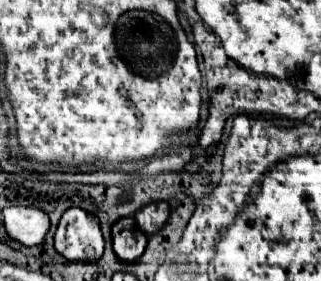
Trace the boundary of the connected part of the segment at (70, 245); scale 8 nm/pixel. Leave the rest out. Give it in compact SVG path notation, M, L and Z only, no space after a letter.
M69 208L59 220L57 232L55 232L55 250L65 256L67 260L83 260L83 262L95 262L103 254L103 234L99 226L99 218L93 214L87 214L83 208Z

